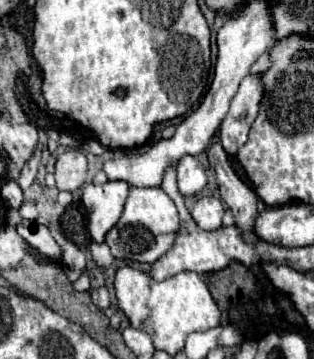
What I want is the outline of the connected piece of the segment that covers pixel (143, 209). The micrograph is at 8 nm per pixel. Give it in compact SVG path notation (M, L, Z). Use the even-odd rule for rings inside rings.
M130 188L124 212L118 224L106 234L106 244L118 260L154 264L162 254L166 254L172 248L178 226L180 220L176 204L162 188Z

